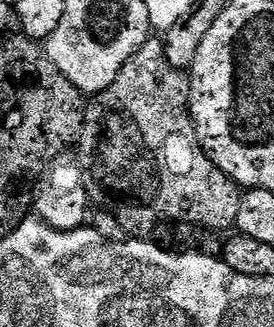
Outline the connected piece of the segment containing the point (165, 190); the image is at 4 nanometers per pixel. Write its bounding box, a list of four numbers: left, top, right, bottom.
[77,37,243,237]

